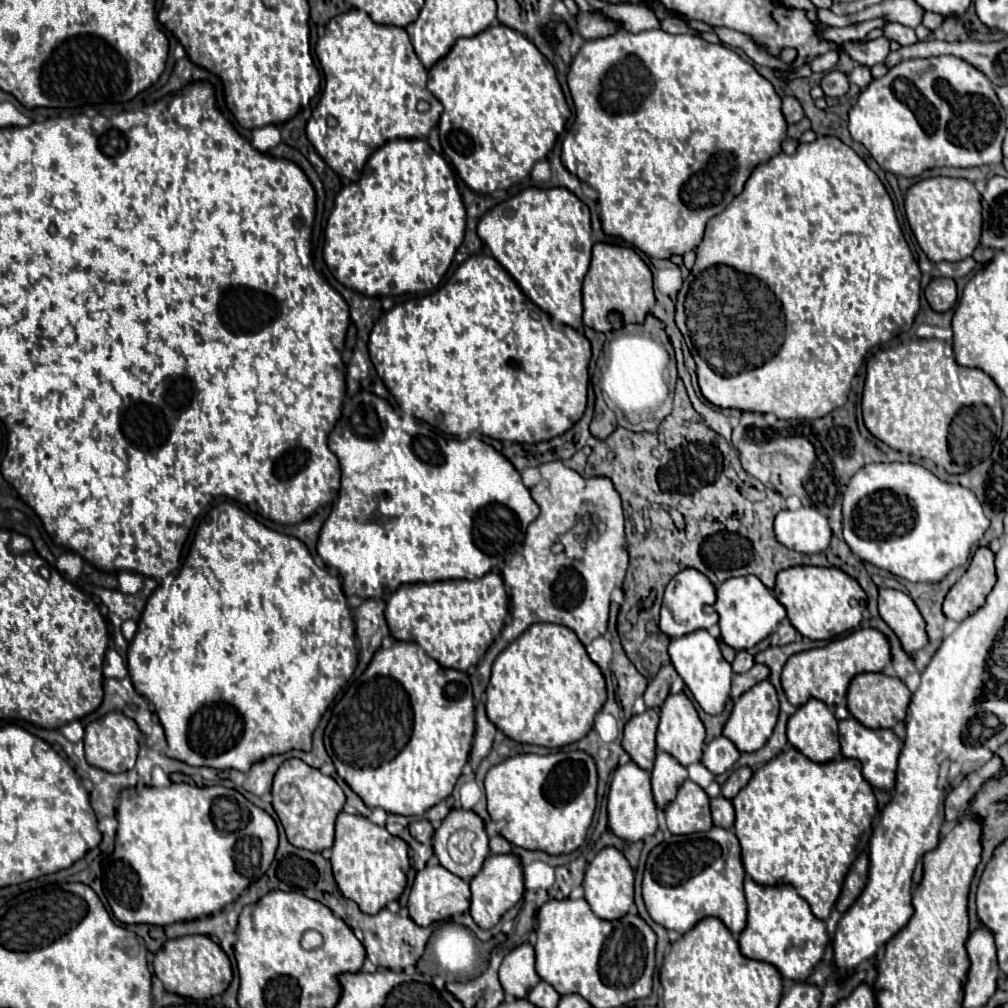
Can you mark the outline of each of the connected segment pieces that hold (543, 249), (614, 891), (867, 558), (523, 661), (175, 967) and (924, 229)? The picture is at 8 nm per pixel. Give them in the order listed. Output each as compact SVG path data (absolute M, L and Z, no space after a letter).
M526 188L520 194L490 208L490 214L478 222L478 236L488 244L492 256L518 282L522 292L544 312L562 324L582 328L582 280L590 266L592 226L588 206L568 188Z
M614 846L602 848L592 858L592 862L586 868L582 886L584 886L586 902L590 904L594 914L598 918L604 918L604 920L618 920L618 918L622 918L628 912L628 908L632 906L632 902L634 902L634 872L632 872L626 856Z
M912 462L860 468L848 482L842 510L844 540L850 550L864 562L910 582L940 582L952 568L966 564L972 546L990 526L972 490L942 482Z
M532 624L520 634L506 650L498 654L492 664L492 678L486 688L486 714L488 720L502 730L508 738L526 744L538 744L548 748L562 748L584 738L606 700L606 682L598 666L590 662L578 636L558 624Z
M182 936L166 942L162 950L156 952L152 968L168 992L194 1000L222 994L232 980L232 966L228 956L208 936Z
M944 176L920 180L908 188L904 196L904 208L920 248L934 264L942 260L948 262L964 260L966 256L972 256L974 248L980 244L982 206L980 194L970 180Z

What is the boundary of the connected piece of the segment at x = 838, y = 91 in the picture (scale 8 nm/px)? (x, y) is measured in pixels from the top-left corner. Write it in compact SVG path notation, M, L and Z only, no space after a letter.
M832 70L832 72L824 74L820 80L820 88L824 90L824 94L832 96L832 98L844 96L848 92L848 86L850 86L850 82L848 82L846 74L840 70Z

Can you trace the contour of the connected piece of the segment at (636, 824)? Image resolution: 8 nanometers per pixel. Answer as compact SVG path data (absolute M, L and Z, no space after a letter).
M634 762L618 766L614 772L614 780L610 784L608 794L608 826L616 836L628 842L644 840L646 836L652 836L658 830L658 808L652 796L650 772L642 770Z

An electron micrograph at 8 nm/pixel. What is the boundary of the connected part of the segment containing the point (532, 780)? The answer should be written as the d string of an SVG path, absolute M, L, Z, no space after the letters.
M582 750L572 752L554 752L554 754L518 754L496 766L486 774L484 786L488 796L488 814L492 820L502 820L504 826L500 834L526 850L544 850L548 854L568 854L582 846L586 832L590 828L594 810L596 810L596 764L594 758Z

